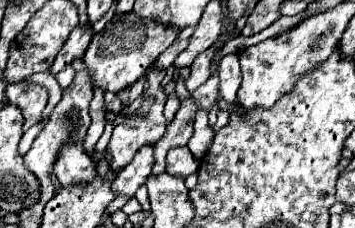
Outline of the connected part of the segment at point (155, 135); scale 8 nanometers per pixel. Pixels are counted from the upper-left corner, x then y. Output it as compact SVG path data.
M149 68L147 70L147 82L145 82L145 102L141 104L141 108L137 110L137 118L129 118L129 120L123 120L119 126L113 128L113 136L109 140L109 146L107 146L107 154L111 158L111 168L113 172L117 174L123 166L127 166L133 156L147 144L155 144L159 142L159 138L163 138L165 134L165 128L167 128L167 122L165 122L165 116L163 116L163 106L165 106L165 92L161 88L161 80L165 76L165 70L153 70Z

